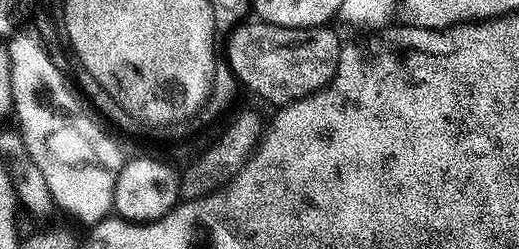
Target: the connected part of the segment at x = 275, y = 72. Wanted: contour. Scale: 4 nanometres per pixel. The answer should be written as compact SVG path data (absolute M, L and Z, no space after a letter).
M244 22L226 37L225 59L240 85L274 106L291 104L331 83L337 70L341 39L330 27L286 28L262 22Z

